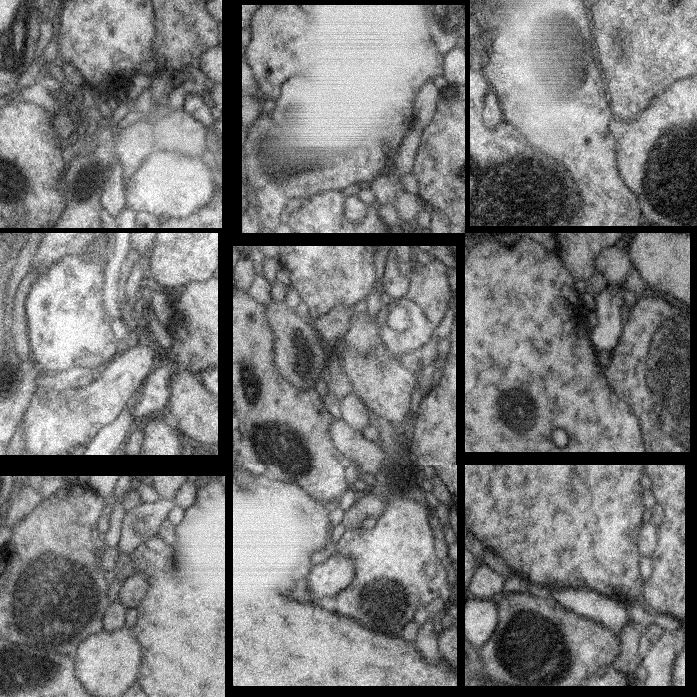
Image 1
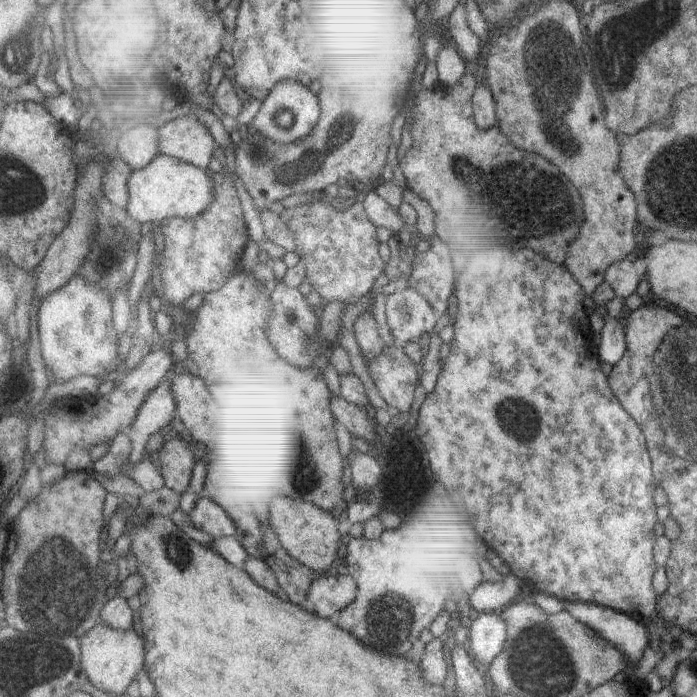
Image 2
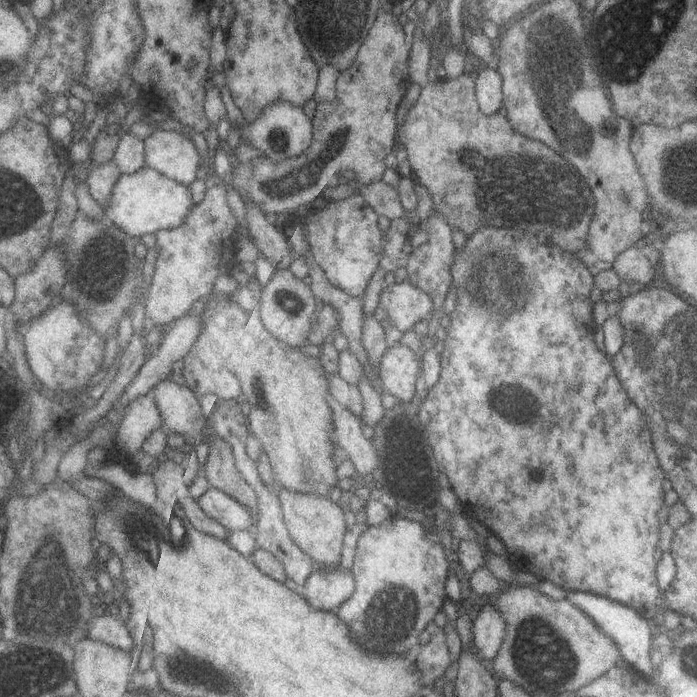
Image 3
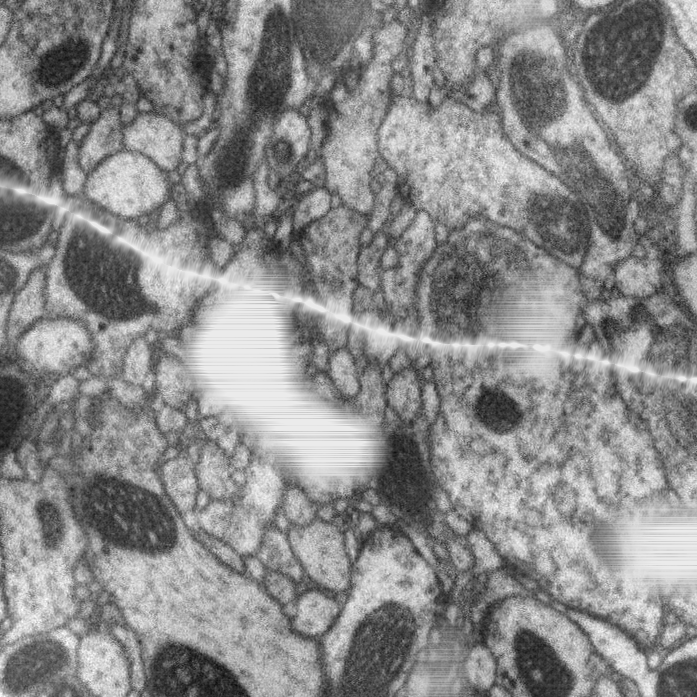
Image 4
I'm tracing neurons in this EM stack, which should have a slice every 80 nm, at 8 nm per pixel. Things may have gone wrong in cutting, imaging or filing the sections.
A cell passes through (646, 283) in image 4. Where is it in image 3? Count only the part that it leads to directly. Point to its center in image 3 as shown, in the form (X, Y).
(631, 266)

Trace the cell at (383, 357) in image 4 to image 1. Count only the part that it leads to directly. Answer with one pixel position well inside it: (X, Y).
(420, 332)

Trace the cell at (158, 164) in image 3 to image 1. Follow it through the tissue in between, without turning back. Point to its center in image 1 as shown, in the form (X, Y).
(178, 132)

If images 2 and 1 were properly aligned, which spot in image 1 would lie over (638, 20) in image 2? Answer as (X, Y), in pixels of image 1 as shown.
(642, 13)

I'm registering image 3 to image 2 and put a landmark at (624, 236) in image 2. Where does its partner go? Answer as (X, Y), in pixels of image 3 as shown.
(629, 224)

